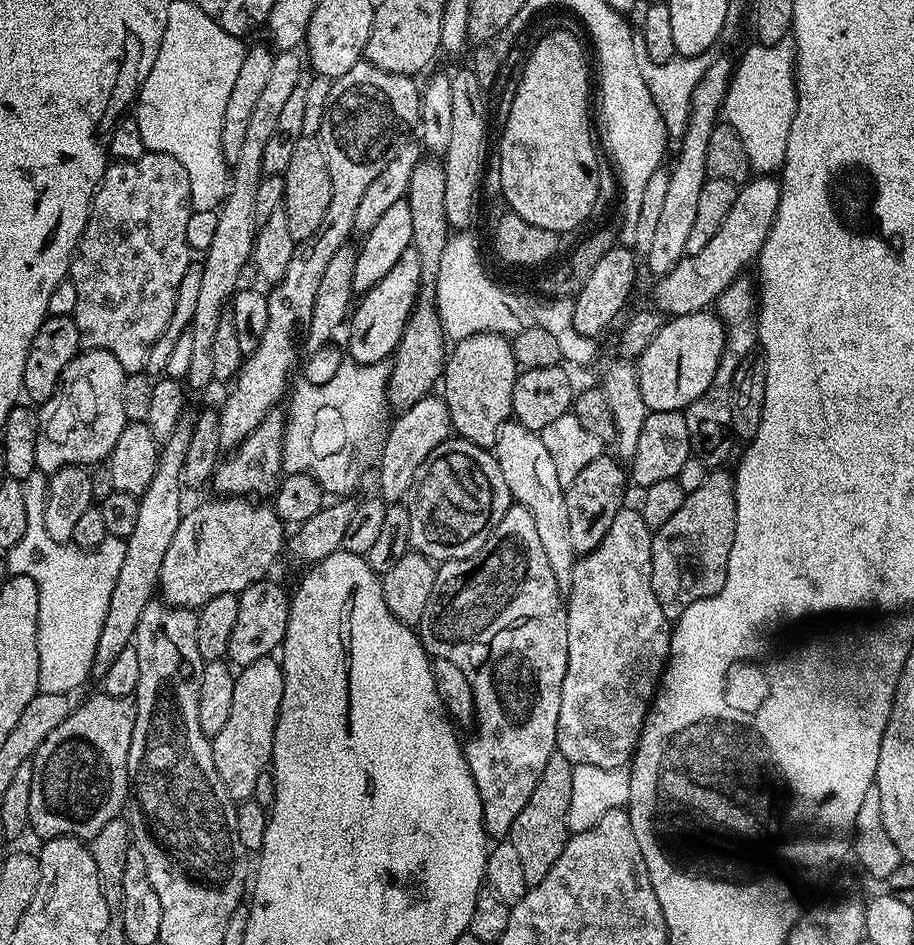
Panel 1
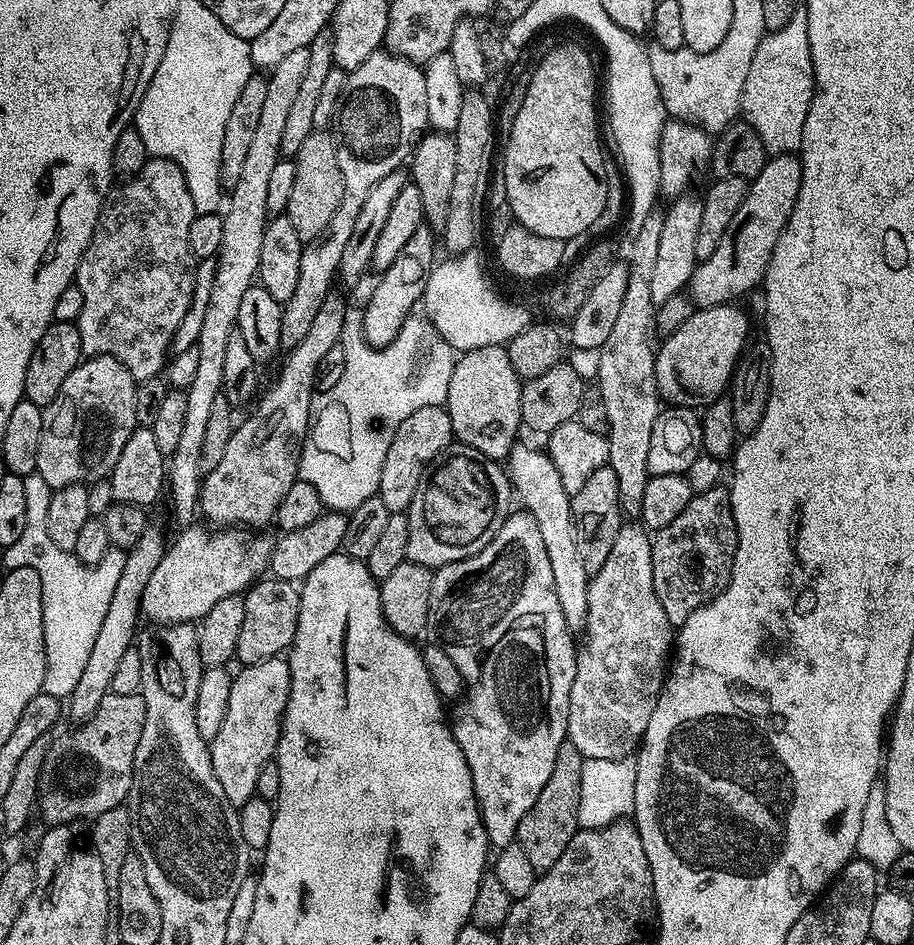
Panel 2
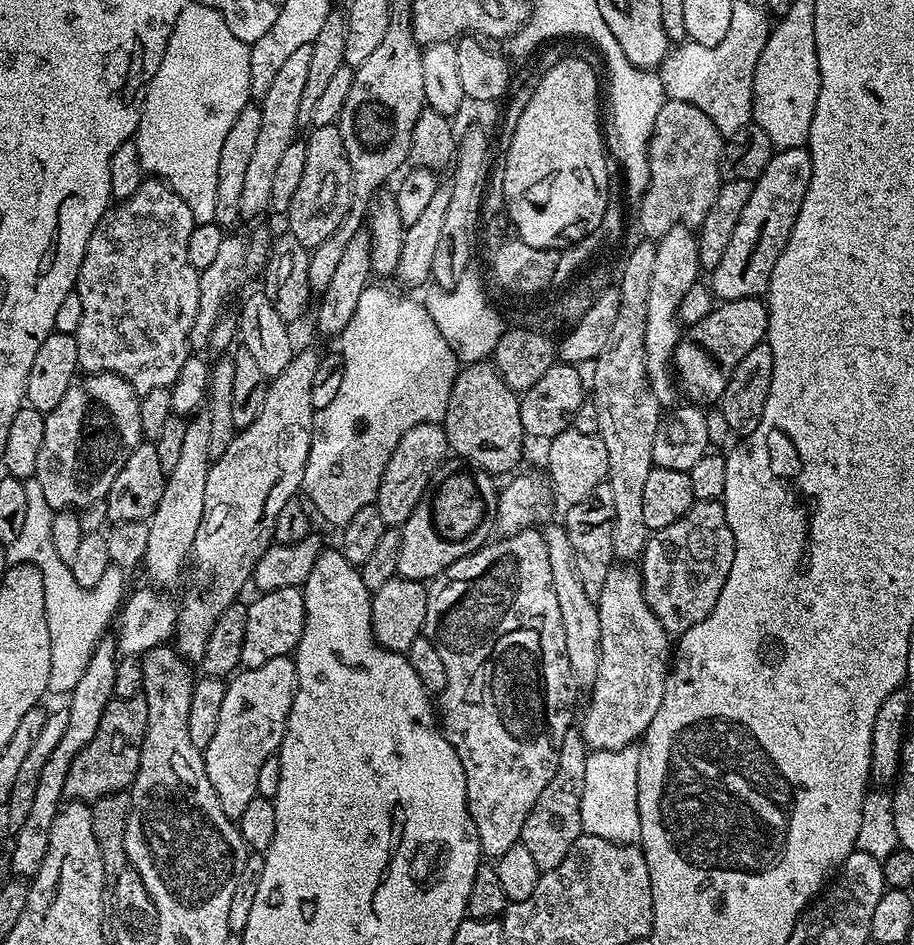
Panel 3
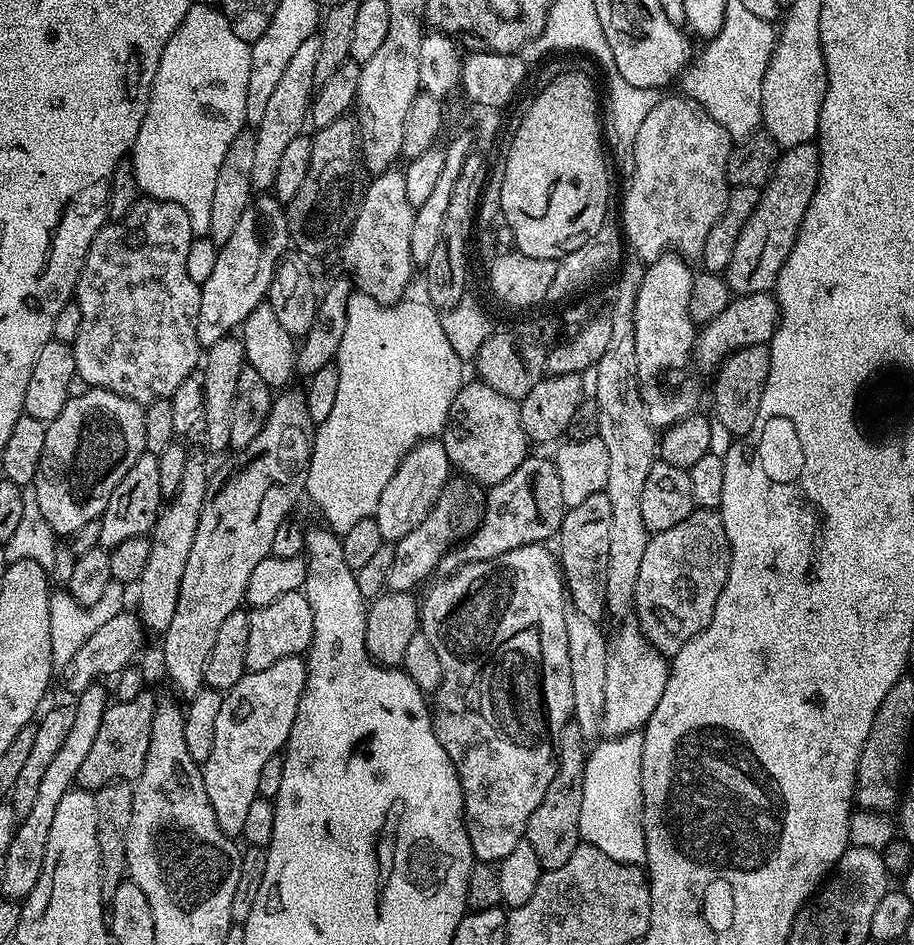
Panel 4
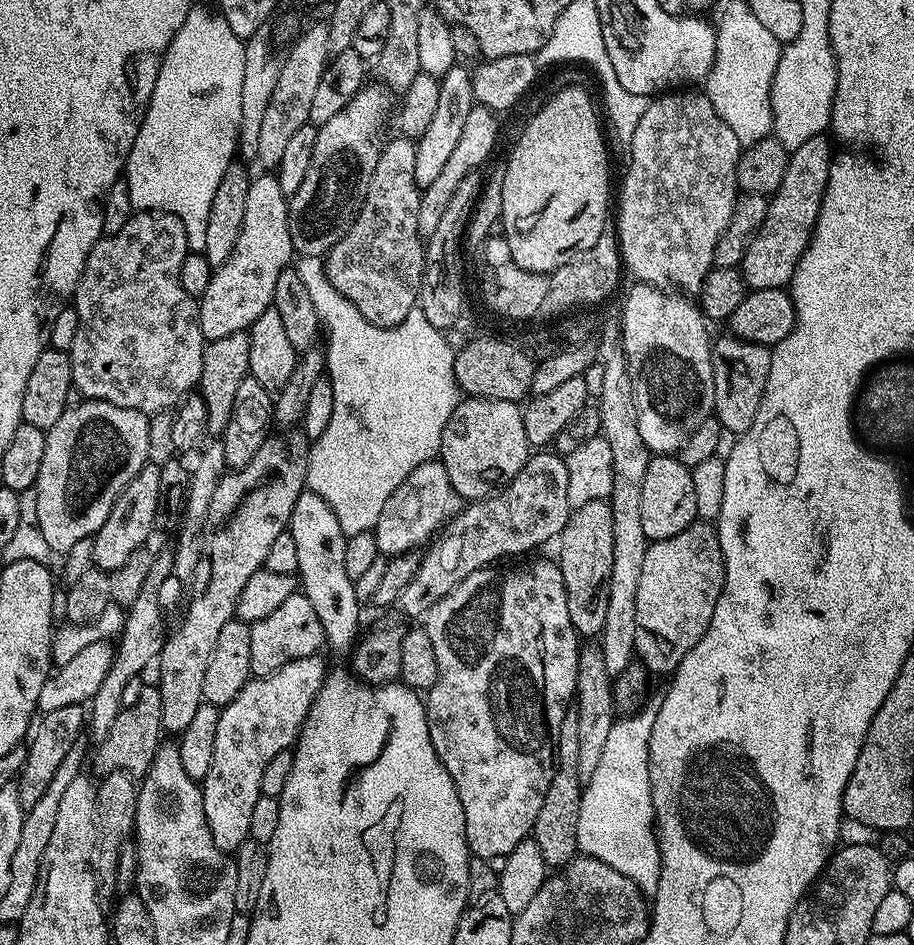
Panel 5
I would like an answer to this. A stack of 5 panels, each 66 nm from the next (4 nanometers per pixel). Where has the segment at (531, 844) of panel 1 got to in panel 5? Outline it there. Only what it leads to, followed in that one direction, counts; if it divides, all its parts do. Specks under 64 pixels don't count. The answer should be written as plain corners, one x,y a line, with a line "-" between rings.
570,710
562,718
562,726
556,743
556,767
552,774
550,790
546,790
546,799
538,818
532,827
531,839
538,842
542,858
550,866
563,866
576,859
578,855
578,810
582,781
578,774
578,714

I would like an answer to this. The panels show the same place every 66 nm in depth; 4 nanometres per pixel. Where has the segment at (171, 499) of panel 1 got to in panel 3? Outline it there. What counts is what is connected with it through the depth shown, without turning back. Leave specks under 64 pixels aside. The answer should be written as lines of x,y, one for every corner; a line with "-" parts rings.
115,639
100,640
90,662
86,662
86,670
82,670
82,678
78,678
78,686
74,686
74,690
67,697
66,711
70,722
66,725
66,731
62,733
58,746
54,746
54,754
50,754
46,767
38,777
38,791
34,794
30,815
14,832
16,841
12,844
12,868
16,871
13,873
17,877
36,876
42,866
42,858
46,858
46,846
50,846
50,826
62,807
66,774
70,774
70,762
74,762
74,758
84,749
86,742
94,738
98,722
102,722
102,714
106,714
106,706
114,699
114,670
117,659

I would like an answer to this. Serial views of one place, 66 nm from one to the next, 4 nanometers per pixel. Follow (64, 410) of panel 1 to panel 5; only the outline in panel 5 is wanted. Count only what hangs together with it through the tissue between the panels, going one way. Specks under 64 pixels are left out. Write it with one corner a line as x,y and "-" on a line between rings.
105,400
73,403
46,432
46,454
36,479
36,521
53,553
65,554
74,543
90,539
110,518
114,502
134,474
149,463
149,417

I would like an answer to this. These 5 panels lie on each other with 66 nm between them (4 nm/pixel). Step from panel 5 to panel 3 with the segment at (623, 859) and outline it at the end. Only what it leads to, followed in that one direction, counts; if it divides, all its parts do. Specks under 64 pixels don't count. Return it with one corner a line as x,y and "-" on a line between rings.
639,747
622,750
589,751
586,758
586,786
582,786
582,826
589,836
606,838
616,844
635,845
640,838
638,814

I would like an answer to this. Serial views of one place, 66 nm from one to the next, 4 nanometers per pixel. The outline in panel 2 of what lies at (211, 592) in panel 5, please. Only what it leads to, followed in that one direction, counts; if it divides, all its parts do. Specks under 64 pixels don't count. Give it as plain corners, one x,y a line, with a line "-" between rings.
329,294
310,330
306,330
306,338
285,355
288,357
268,393
264,397
261,395
251,409
253,412
233,427
232,437
218,466
207,472
202,480
198,508
202,516
204,512
209,525
260,530
263,524
273,523
282,498
286,498
286,490
290,490
298,478
300,450
304,447
304,437
308,435
314,411
318,362
340,343
345,315
343,302
336,294

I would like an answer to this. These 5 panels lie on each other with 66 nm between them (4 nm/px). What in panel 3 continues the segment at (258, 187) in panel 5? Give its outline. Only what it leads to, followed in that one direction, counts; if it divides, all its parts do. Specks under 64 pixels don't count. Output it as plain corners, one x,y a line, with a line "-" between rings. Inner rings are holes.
256,232
253,236
225,235
215,255
214,262
200,272
200,293
198,294
198,314
194,314
194,326
190,326
188,347
192,350
208,348
208,339
214,330
217,318
225,311
224,303
243,286
247,280
252,280
261,275
264,264
268,260
270,247
269,237
-
202,348
202,349
198,349

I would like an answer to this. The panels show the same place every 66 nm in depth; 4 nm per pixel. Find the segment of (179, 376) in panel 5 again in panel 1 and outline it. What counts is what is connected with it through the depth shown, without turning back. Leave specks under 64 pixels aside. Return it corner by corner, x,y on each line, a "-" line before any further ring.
146,150
137,160
116,160
109,163
108,167
104,169
104,178
100,181
95,196
92,197
92,209
88,211
88,221
79,242
76,243
76,255
72,258
70,279
74,282
74,286
78,286
78,306
74,313
74,319
80,331
81,345
85,349
110,350
110,354
114,354
114,358
118,358
118,362
122,362
125,373
143,372
147,369
154,342
166,330
166,326
174,314
176,299
182,286
182,278
186,278
189,268
193,267
194,264
194,260
192,260
194,252
188,247
186,238
187,222
192,215
194,215
194,209
192,207
192,191
190,190
190,174
186,174
186,166
182,166
182,162
178,162
178,158
165,152

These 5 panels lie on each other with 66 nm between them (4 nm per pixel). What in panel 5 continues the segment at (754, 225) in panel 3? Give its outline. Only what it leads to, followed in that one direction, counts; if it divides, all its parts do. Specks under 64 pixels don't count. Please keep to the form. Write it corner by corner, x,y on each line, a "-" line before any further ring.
821,134
806,138
802,146
791,149
786,166
786,178
782,186
768,201
766,222
750,242
746,254
740,263
744,273
744,283
749,289
784,288
791,285
792,275
812,237
814,226
822,206
826,182
830,178
830,166
834,159
833,141

